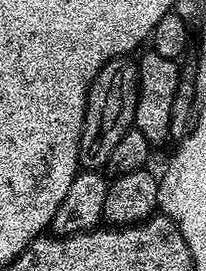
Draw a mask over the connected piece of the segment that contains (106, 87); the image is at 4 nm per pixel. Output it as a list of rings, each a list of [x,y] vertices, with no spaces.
[[[113,57],[102,67],[102,71],[94,79],[94,83],[88,86],[88,106],[84,112],[84,126],[80,136],[78,155],[80,156],[80,169],[84,171],[100,171],[105,168],[114,151],[118,139],[126,135],[128,129],[133,128],[136,120],[136,96],[140,93],[140,71],[135,60],[128,57]]]

